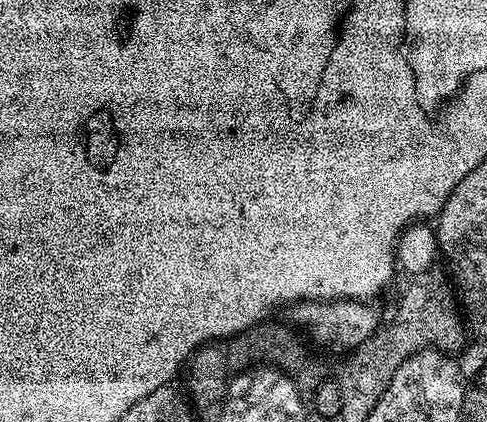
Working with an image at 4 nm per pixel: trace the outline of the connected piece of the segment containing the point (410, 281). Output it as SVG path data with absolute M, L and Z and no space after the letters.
M422 220L411 222L398 235L394 273L396 286L398 282L399 302L394 322L388 326L383 325L364 343L366 356L362 358L358 370L354 370L354 374L362 374L362 386L370 390L370 402L378 402L380 396L384 396L388 388L386 378L392 378L390 370L400 368L408 356L431 348L454 356L468 342L468 330L463 324L451 279L440 257L438 235L433 225Z

